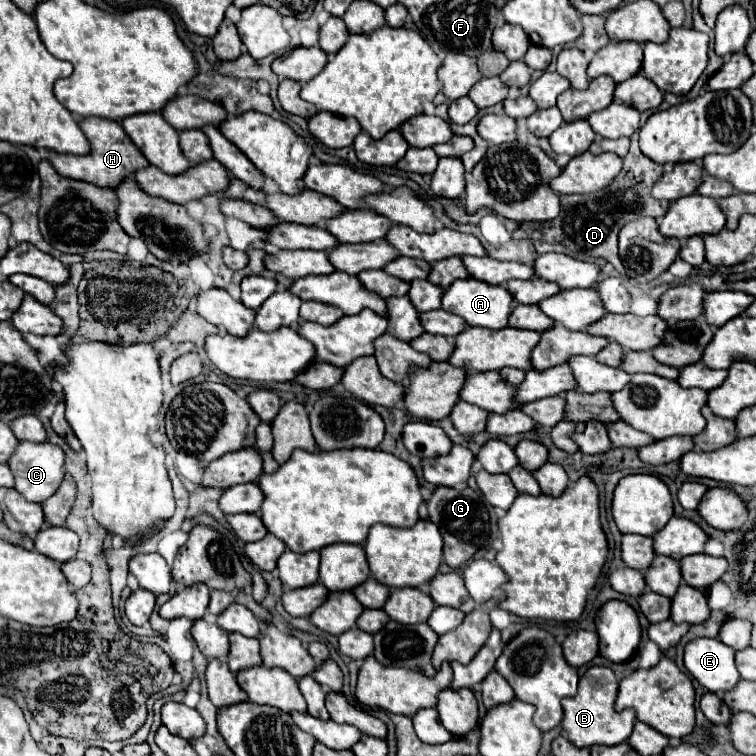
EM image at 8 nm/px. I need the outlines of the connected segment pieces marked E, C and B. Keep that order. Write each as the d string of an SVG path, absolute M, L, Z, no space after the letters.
M696 638L686 644L684 666L710 692L732 690L740 674L734 664L734 650L716 638Z
M30 440L18 442L8 460L8 466L16 478L16 490L30 502L44 502L46 498L50 498L56 492L56 488L60 486L62 476L64 476L62 464L64 464L62 448L58 448L50 442L32 444Z
M592 666L590 674L596 678L594 684L588 684L586 676L582 676L580 684L578 684L578 694L574 698L562 700L562 708L564 708L562 730L568 734L568 740L576 746L590 748L594 744L614 746L614 744L626 742L628 736L632 734L634 722L636 722L636 712L632 712L632 708L626 708L622 712L614 710L614 700L618 694L618 680L610 668Z

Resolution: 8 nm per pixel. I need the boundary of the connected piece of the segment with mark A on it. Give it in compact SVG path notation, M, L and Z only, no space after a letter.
M464 278L454 280L448 290L442 294L442 308L446 312L458 314L464 318L470 326L482 326L482 328L504 328L508 324L508 314L512 312L512 296L504 286L492 286L484 284L476 278Z

